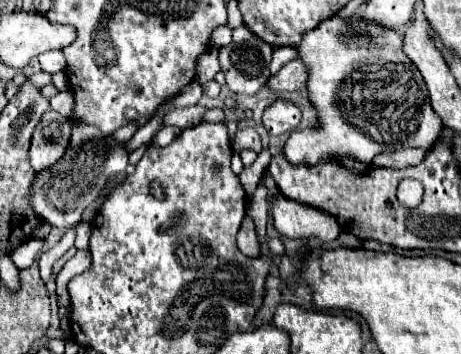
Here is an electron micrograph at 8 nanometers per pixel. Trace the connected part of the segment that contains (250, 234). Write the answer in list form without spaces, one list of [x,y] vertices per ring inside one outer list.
[[[246,215],[242,219],[242,225],[240,225],[240,231],[238,231],[238,247],[244,255],[248,257],[256,257],[260,255],[260,245],[258,245],[258,237],[256,237],[256,231],[254,231],[254,221]]]

